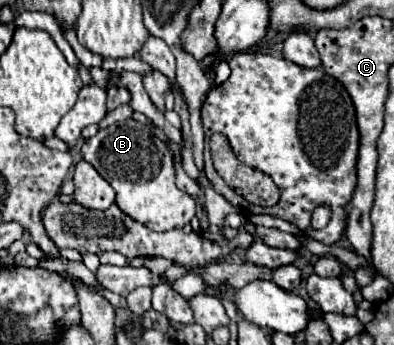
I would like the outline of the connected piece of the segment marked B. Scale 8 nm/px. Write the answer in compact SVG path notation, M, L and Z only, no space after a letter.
M131 118L125 122L115 122L109 128L101 128L93 138L85 140L85 144L81 146L81 154L83 160L87 160L113 186L113 190L117 192L117 206L133 220L145 224L147 228L155 232L167 232L173 228L183 228L195 216L197 202L187 192L175 186L175 166L167 146L147 126L139 124L137 120Z

